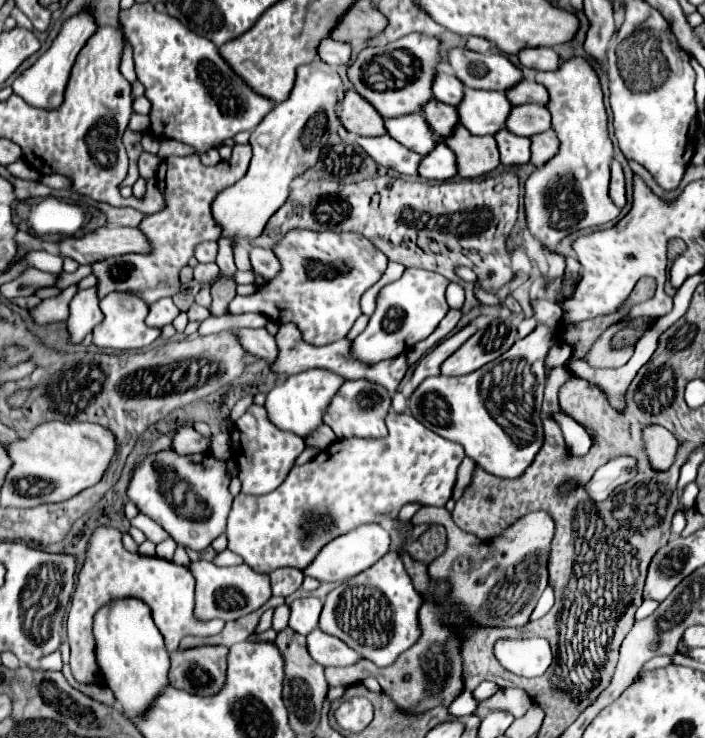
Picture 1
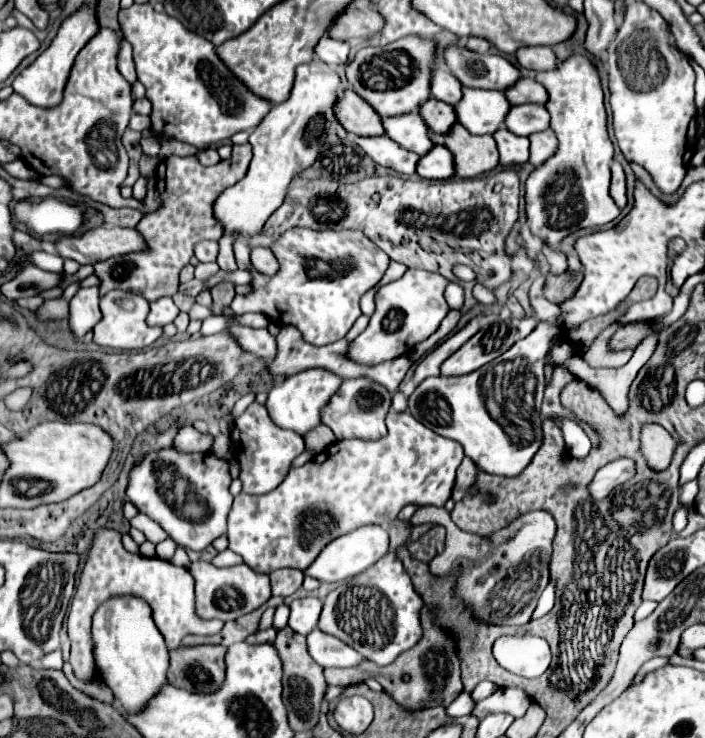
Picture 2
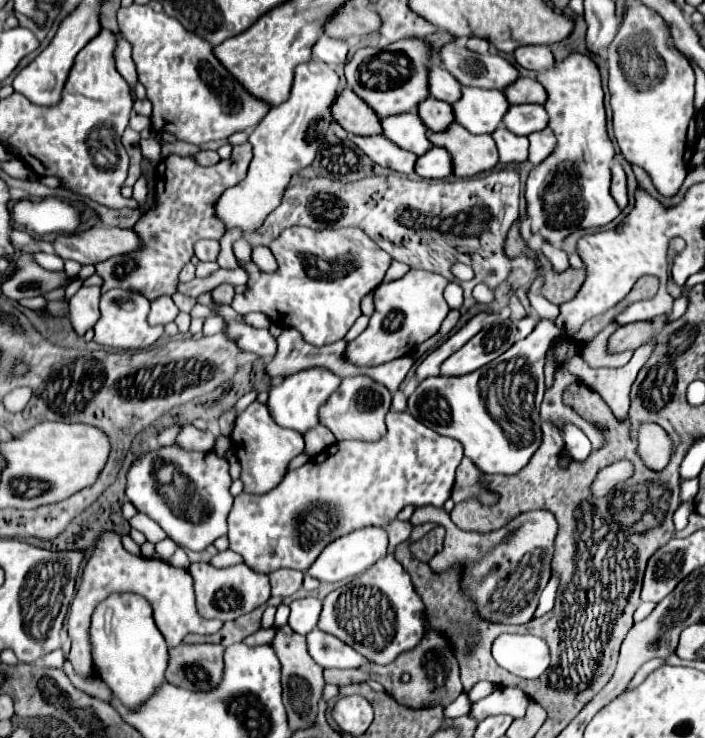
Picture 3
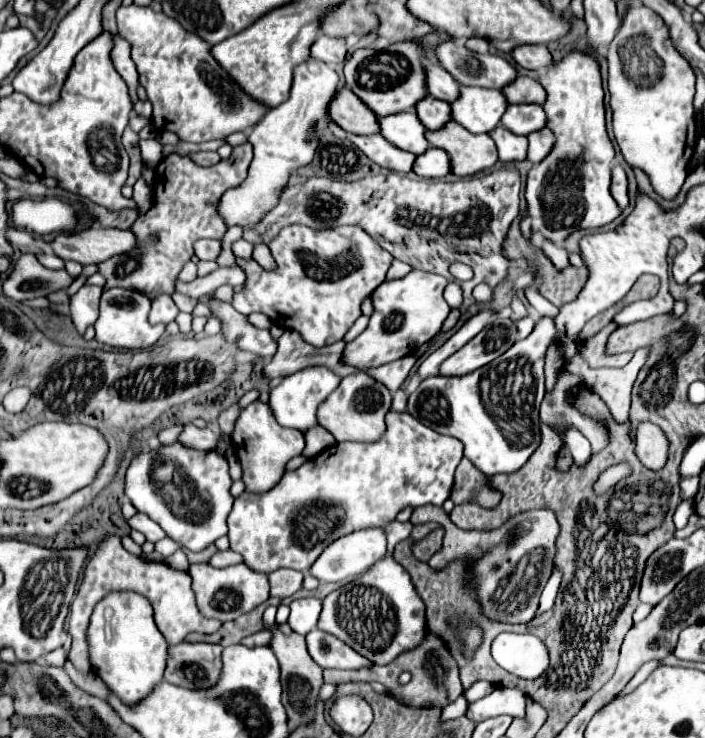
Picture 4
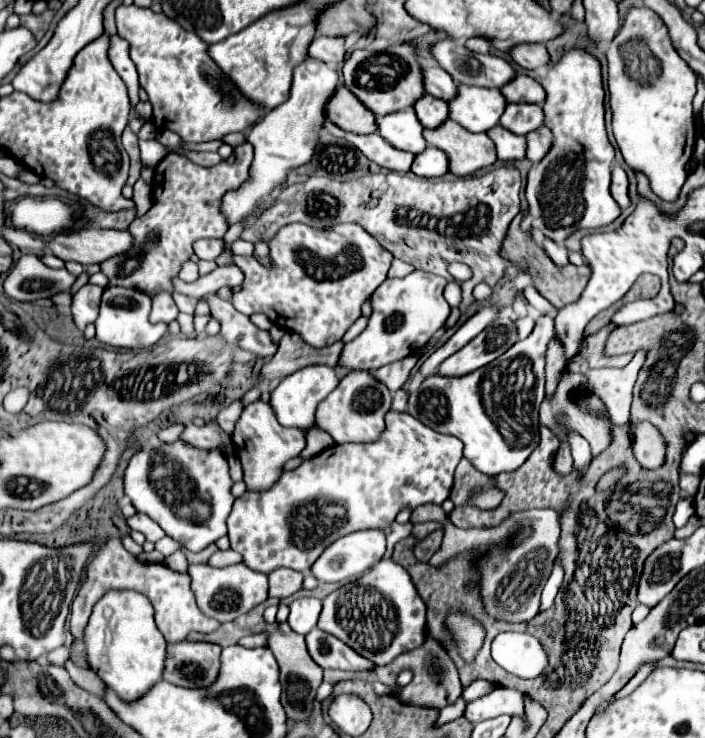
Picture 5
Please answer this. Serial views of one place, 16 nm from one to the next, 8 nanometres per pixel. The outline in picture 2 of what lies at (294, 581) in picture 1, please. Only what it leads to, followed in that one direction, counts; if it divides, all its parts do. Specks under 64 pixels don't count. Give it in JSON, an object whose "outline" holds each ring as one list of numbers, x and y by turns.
{"outline":[[280,568,270,574,270,584,272,584,272,596,290,596,302,586,304,574,296,568]]}

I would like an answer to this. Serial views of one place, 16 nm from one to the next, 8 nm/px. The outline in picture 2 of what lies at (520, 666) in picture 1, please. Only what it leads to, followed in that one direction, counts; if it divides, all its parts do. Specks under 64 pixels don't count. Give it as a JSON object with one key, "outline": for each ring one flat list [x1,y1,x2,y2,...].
{"outline":[[501,636,494,643,493,655,504,669,524,678,542,676,546,672,546,668,550,666,550,660,552,660,548,642,533,636]]}

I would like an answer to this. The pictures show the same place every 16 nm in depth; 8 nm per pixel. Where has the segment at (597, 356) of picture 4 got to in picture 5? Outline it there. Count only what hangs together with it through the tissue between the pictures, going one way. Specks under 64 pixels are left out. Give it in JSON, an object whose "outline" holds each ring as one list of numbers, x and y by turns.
{"outline":[[608,324,606,328,602,328,600,332,596,332,594,336,588,336,582,342,580,352,586,356,586,360,590,362,592,368,600,368,600,366,612,366,612,368,624,368,630,360,632,354,620,354,620,356,604,356,604,344,608,334,614,330,614,324]]}

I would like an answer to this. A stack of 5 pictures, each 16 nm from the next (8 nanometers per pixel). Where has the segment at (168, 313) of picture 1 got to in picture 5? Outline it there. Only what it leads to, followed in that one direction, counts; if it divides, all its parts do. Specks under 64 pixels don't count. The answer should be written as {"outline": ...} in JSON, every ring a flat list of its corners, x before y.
{"outline":[[160,292,158,296,154,296,156,300,152,300,152,312,150,312,150,320,152,324,156,322,172,322,178,316,178,308,172,300,172,296,168,292]]}

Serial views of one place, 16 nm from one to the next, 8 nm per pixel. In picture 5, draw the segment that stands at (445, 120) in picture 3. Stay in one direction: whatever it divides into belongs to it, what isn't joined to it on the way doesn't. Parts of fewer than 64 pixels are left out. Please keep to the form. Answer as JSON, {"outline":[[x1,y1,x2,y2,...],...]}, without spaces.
{"outline":[[430,94,420,98,414,104,414,108,416,108,416,116,424,124,424,128,440,128,440,124,444,124,444,120,450,118,448,104,444,100,436,100]]}

